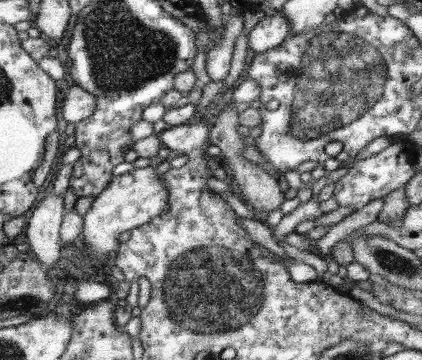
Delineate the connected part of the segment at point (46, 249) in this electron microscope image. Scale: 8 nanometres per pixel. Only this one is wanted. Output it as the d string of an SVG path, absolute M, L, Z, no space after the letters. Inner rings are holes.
M50 192L32 209L25 228L26 242L36 260L51 272L60 258L60 229L64 216L64 198Z

